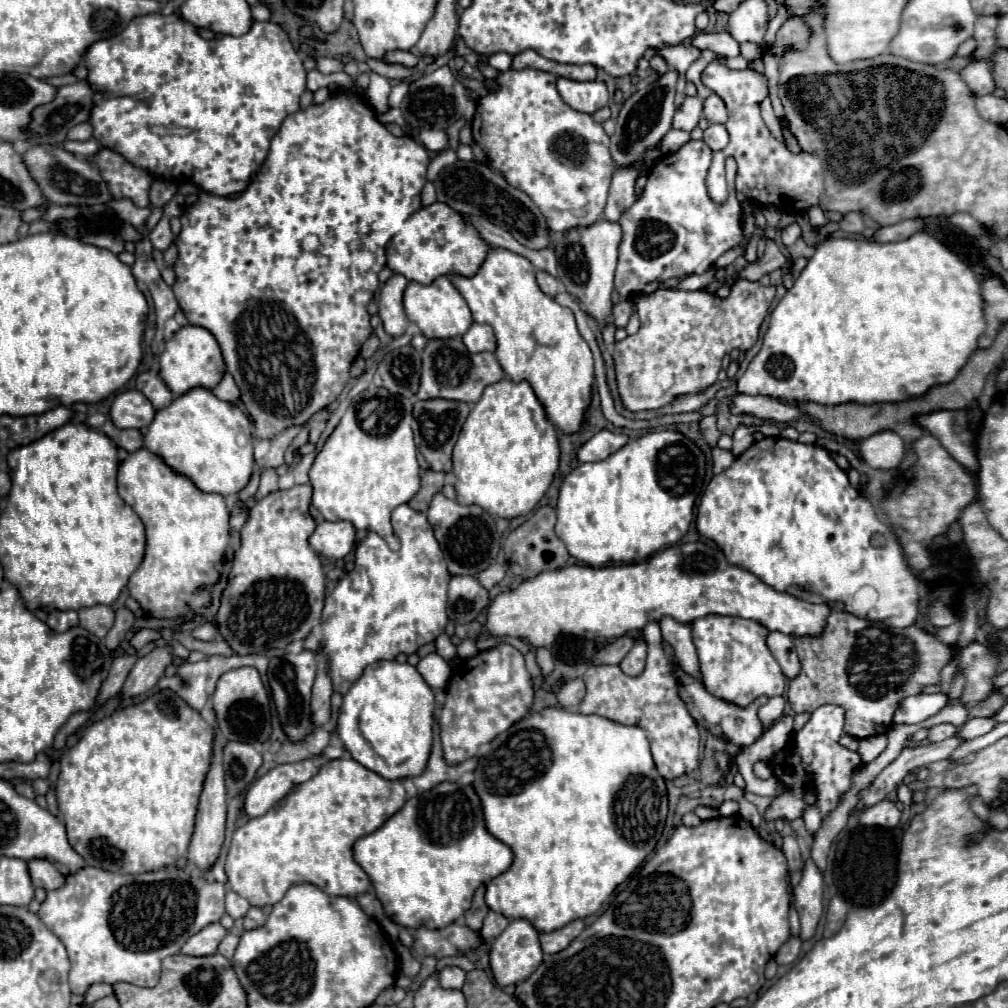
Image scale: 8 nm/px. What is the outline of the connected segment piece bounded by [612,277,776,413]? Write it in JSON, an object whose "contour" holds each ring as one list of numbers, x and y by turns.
{"contour":[[736,279,728,299,720,299,704,289,700,291,680,291,680,289,658,289,650,295,642,295,636,299,634,309,640,317,640,329,636,335,626,337,624,341,616,341,612,347,618,393,624,409,638,413,648,409,660,409,670,405,674,399,682,395,702,393,712,383,718,381,718,373,722,369,722,359,732,349,748,351,758,341,760,325,764,323,768,309,772,305,776,289,772,285,764,287,758,281]]}

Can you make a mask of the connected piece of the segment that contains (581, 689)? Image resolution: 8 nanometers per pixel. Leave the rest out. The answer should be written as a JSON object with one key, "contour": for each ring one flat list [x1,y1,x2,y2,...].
{"contour":[[574,679,574,681,566,683,566,685,560,689,558,701,560,701,560,705,562,705,564,709,576,709,576,707,582,703,584,695,586,695,586,685,584,685,584,681,582,681,582,679]]}

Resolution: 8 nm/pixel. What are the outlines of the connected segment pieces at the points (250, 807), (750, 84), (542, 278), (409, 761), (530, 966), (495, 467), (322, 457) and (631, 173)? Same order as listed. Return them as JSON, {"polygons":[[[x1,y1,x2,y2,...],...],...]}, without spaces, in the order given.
{"polygons":[[[312,761,300,763,286,763,278,765,260,779,256,779,244,795,242,815,246,817,260,817,264,815,276,801,280,801,292,785,300,785,316,775,316,767]],[[712,61,702,71,702,83,722,97,730,115,730,119,726,121,730,143,726,149,714,153,714,163,706,179,708,193,712,195,712,199,718,193,720,161,726,161,726,157,734,157,738,163,736,187,754,203,770,205,786,211,808,211,808,207,816,205,818,197,824,191,824,165,820,157,812,153,794,155,792,151,786,149,784,143,776,141,776,137,768,131,768,127,760,117,760,101,768,95,768,85,764,75,752,69,732,71,720,65,718,61]],[[536,271,536,279,538,279,540,289,542,289,546,295,554,297,554,295,560,291,560,285,558,285,556,277,552,277,548,271]],[[380,661,372,663,364,669,362,677,348,689,342,697,342,705,338,711,336,735,340,737,344,749,350,753,354,761,364,765,366,769,378,773,384,779,404,779,416,777,424,771,430,747,432,747,432,711,434,711,434,693,424,683,422,675,416,667,408,663,396,661]],[[528,919,510,921,510,925,504,929,504,933,498,935,492,943,490,967,492,967,496,983,502,987,528,979,528,975,532,975,532,971,536,971,536,967,540,963,542,963,542,949,538,943,538,931,532,927,532,923,528,923]],[[500,379,484,389,454,447,456,501,480,505,496,517,512,519,526,515,548,491,558,471,558,459,558,431,546,417,530,383]],[[384,389,364,391,360,393,360,397,354,399,354,403,348,407,348,411,340,419,332,435,316,453,316,459,308,473,310,485,312,485,312,505,324,515,324,519,328,521,346,519,356,529,374,531,380,537,384,537,392,547,398,547,398,539,394,537,392,525,390,525,390,513,398,505,408,503,420,487,420,467,416,459,414,433,410,427,410,423,414,420,413,407,414,399,392,395]],[[636,167,616,169,616,171,614,171,614,175,612,175,612,185,610,185,610,193,608,193,608,201,606,201,602,219,618,221,618,217,636,201,634,183,636,183,638,173,640,173,640,171,638,171]]]}

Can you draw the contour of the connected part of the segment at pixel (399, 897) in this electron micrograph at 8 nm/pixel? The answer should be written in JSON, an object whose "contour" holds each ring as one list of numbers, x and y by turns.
{"contour":[[440,783,434,789,408,799,380,829,354,843,354,859,368,873,386,915,396,925,408,929,444,929,458,921,468,911,474,891,486,883,486,879,504,873,510,867,512,857,510,847,486,831,480,799,472,785,460,787,458,783]]}

